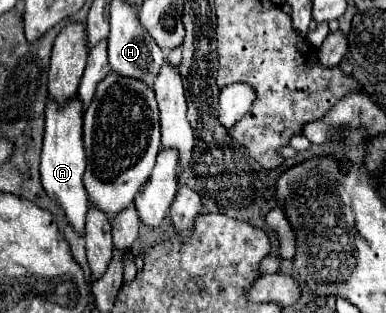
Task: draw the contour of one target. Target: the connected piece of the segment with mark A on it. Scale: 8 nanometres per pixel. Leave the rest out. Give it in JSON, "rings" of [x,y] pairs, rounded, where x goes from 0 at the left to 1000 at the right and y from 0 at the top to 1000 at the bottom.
{"rings":[[[189,310],[174,342],[142,342],[137,323],[122,323],[122,374],[117,374],[117,438],[111,438],[111,489],[106,489],[106,591],[117,617],[158,655],[179,719],[194,744],[220,744],[220,687],[231,668],[231,629],[215,597],[215,553],[220,553],[220,476],[210,444],[210,399],[215,399],[210,329]]]}

